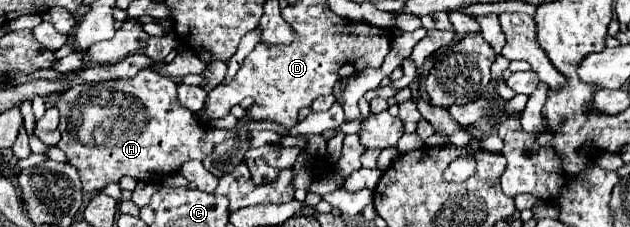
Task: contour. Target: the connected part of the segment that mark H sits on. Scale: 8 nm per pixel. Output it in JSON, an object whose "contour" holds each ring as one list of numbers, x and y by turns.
{"contour":[[150,67,128,79,70,87,60,95,56,107,60,111,58,129,62,133,62,139,56,143,56,147,66,153,66,163,76,167,84,193,102,191,106,185,118,183,126,175,134,177,136,181,158,181,174,175,186,161,202,161,212,151,212,145,202,143,206,127,196,121,196,115,190,109,180,105,176,83,170,77,158,75]]}

